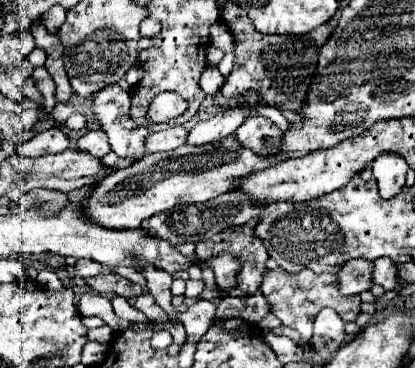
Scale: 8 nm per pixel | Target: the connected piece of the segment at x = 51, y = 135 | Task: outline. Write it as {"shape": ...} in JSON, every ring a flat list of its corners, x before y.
{"shape":[[52,127,44,133,34,135,30,141,18,147,20,157,44,157,50,153,62,153,70,147,70,139,62,133,62,129]]}

